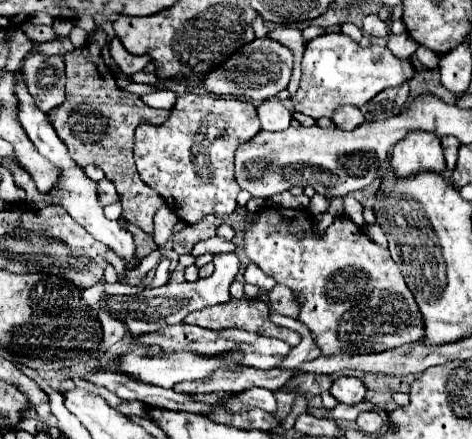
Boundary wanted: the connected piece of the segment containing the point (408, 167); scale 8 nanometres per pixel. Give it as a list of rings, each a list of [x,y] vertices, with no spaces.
[[[411,131],[393,147],[391,167],[397,175],[415,175],[419,171],[445,171],[441,139],[435,133]]]

